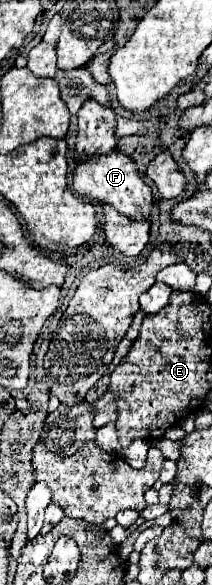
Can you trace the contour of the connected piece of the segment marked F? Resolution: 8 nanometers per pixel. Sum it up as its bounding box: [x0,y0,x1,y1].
[72,150,152,218]

